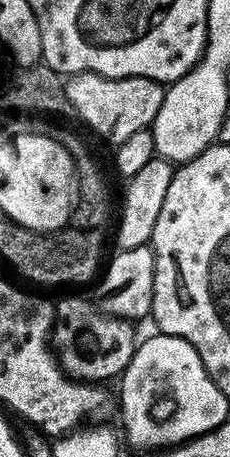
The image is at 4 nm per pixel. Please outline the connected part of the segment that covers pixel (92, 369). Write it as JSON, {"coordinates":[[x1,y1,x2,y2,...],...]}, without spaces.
{"coordinates":[[92,298,65,299,55,307,54,342,61,367,70,379,105,381,124,375,137,352,139,334,132,322,118,315,106,315]]}

